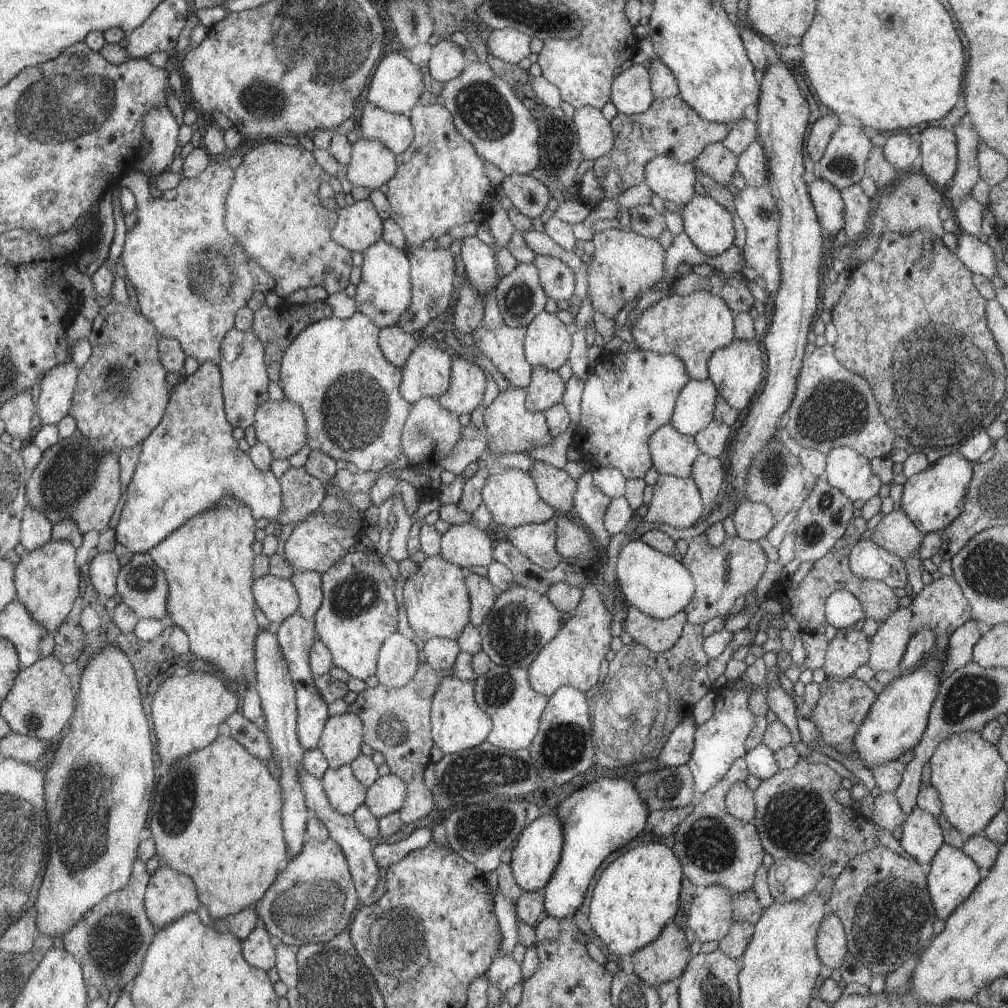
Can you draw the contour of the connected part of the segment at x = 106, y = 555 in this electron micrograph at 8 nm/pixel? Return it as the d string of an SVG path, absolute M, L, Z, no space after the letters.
M114 551L99 552L90 561L88 576L102 599L116 596L117 576L120 567L120 562Z

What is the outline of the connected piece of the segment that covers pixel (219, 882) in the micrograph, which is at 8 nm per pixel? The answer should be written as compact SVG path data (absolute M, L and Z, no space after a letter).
M218 736L212 744L193 752L192 755L185 756L184 759L178 760L178 764L170 764L168 772L160 778L158 796L154 796L154 812L150 812L150 830L155 840L157 855L166 862L168 867L186 876L193 877L202 904L208 908L212 920L238 914L240 910L244 910L247 906L256 905L258 900L264 899L266 891L273 886L273 883L276 882L278 876L289 862L286 838L284 838L284 830L280 826L280 810L282 810L280 796L282 796L280 794L280 786L270 776L268 768L245 745L234 740L231 736Z

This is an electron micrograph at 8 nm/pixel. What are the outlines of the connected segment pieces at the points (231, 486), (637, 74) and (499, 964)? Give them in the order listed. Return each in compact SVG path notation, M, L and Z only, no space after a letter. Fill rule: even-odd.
M204 362L199 364L194 374L185 376L173 387L165 418L143 443L133 480L126 488L126 504L122 517L116 524L116 538L132 555L148 553L178 528L184 527L197 514L210 512L210 508L218 508L218 504L226 496L234 496L236 500L244 502L258 519L264 518L268 522L276 523L284 510L281 492L280 481L272 471L262 472L254 466L254 460L250 460L248 454L238 450L236 440L232 436L232 426L225 413L220 365Z
M633 64L625 71L620 71L618 78L613 82L612 104L616 106L618 113L633 115L643 113L653 106L655 93L650 90L650 72L642 64Z
M500 947L485 975L489 978L490 984L498 986L502 993L514 988L514 986L518 986L520 982L524 981L520 963L516 962L512 955L504 954Z

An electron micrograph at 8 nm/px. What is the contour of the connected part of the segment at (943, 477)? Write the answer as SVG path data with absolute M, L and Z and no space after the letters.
M954 452L946 454L929 464L922 472L907 478L903 485L900 508L923 535L943 531L960 516L964 508L966 491L969 490L973 464L960 453Z

